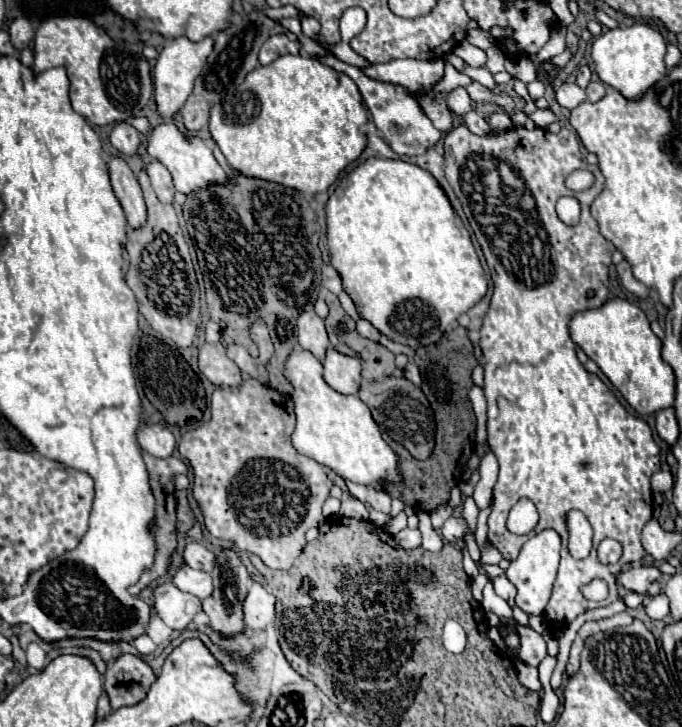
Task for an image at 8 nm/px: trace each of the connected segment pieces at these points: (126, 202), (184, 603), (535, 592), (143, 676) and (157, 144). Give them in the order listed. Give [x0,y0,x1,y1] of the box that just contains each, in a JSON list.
[[108,158,146,230],[154,582,202,632],[506,530,560,614],[104,654,156,710],[148,122,228,194]]

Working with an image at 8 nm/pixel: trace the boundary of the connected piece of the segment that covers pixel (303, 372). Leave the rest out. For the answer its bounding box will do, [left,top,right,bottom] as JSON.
[286,350,402,488]

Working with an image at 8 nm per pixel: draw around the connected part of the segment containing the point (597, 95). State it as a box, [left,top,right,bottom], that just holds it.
[586,82,606,102]

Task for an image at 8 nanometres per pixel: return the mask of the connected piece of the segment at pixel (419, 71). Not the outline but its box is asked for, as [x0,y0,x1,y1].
[362,60,444,92]

